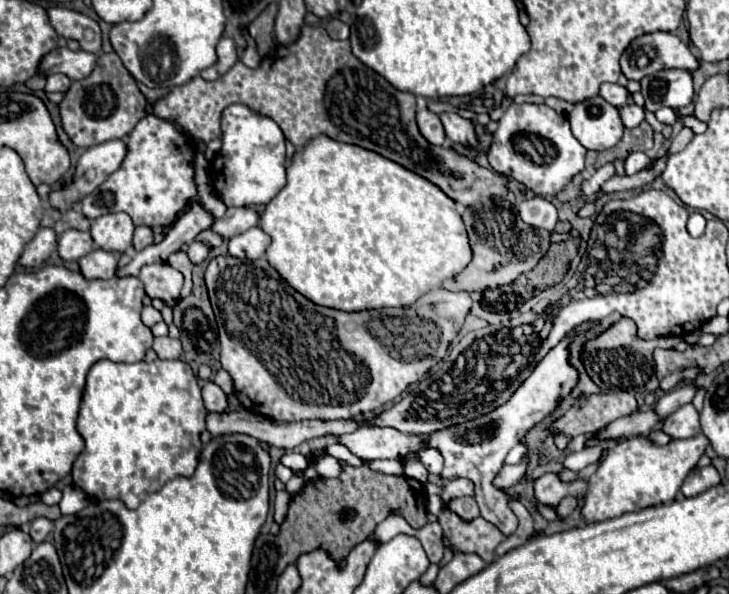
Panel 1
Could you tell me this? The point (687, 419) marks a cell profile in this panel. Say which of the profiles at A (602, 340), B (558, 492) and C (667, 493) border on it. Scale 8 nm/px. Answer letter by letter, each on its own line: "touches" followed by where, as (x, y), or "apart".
A: apart
B: apart
C: touches (688, 437)

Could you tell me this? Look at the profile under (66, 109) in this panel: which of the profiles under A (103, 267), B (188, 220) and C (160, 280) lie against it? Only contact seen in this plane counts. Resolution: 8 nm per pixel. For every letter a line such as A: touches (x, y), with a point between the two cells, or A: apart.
A: apart
B: apart
C: apart

